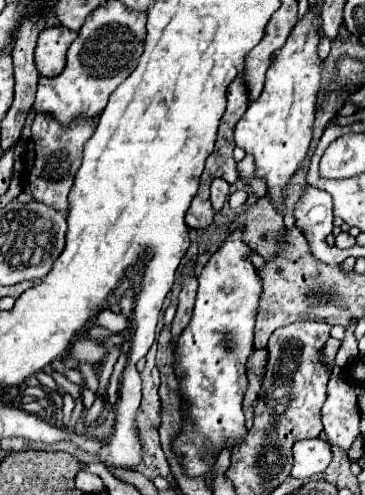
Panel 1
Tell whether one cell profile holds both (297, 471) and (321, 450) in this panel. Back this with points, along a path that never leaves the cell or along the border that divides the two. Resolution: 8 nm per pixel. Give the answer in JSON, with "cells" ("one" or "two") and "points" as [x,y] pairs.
{"cells":"one","points":[[309,462]]}

